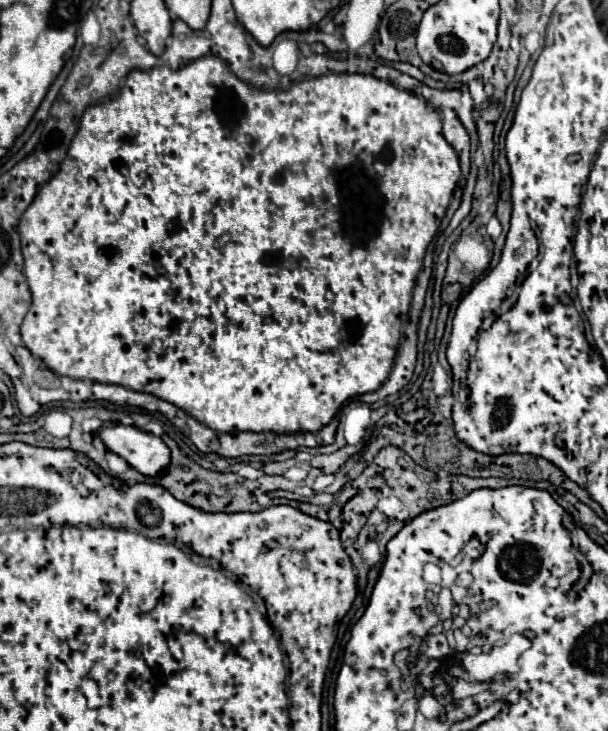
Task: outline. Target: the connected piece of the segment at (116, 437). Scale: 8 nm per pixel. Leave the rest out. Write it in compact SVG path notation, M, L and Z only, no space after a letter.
M110 425L98 431L106 449L128 461L142 475L154 477L170 463L170 449L160 437L128 425Z

